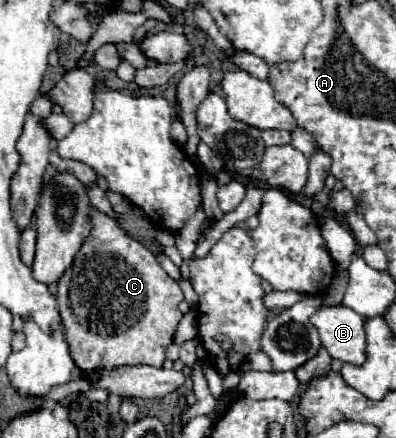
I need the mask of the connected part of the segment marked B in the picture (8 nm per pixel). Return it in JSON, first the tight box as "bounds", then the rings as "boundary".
{"bounds":[310,305,366,365],"boundary":[[[344,305],[320,307],[310,323],[318,329],[322,347],[332,359],[362,365],[366,361],[364,317]]]}

